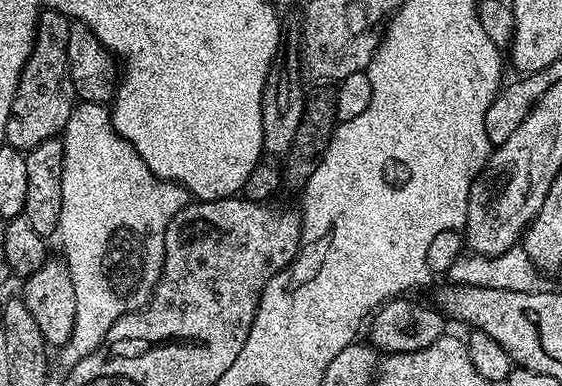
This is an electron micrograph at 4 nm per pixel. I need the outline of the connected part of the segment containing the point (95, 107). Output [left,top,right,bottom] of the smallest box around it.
[56,102,188,369]

